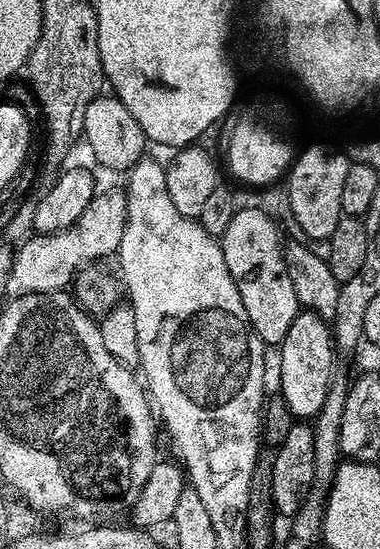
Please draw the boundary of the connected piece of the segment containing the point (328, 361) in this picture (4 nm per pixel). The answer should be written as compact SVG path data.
M300 311L289 326L283 343L278 345L279 352L279 388L283 401L289 406L292 417L314 418L325 406L327 389L333 379L331 371L335 368L337 345L333 339L333 328L315 312Z

